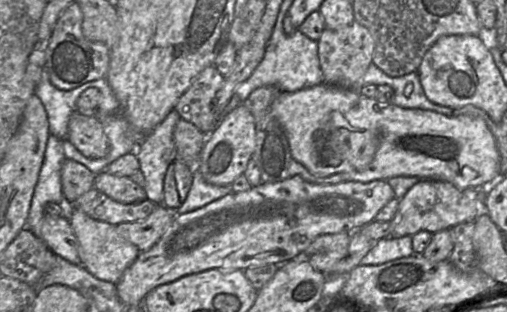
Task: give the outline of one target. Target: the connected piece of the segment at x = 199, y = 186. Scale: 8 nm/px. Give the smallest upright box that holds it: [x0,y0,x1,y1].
[171,164,233,215]

